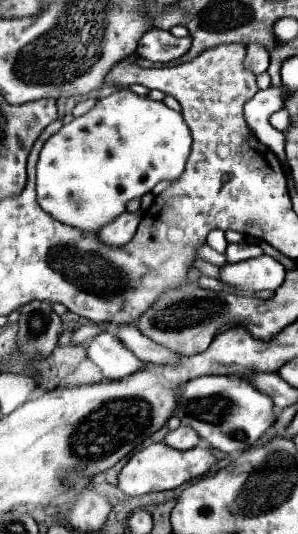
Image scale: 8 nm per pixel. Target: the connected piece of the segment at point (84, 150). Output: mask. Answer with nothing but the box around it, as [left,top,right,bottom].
[37,88,193,234]

